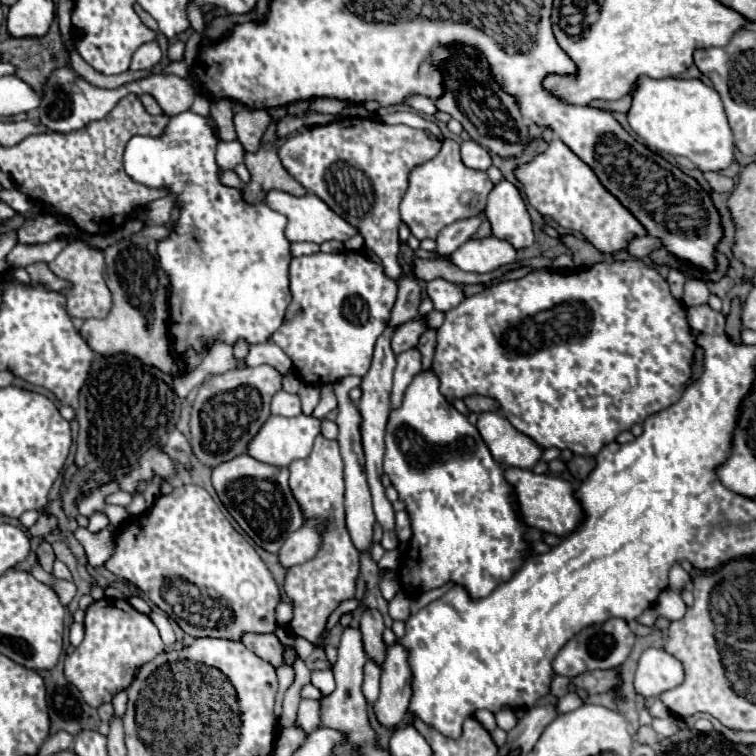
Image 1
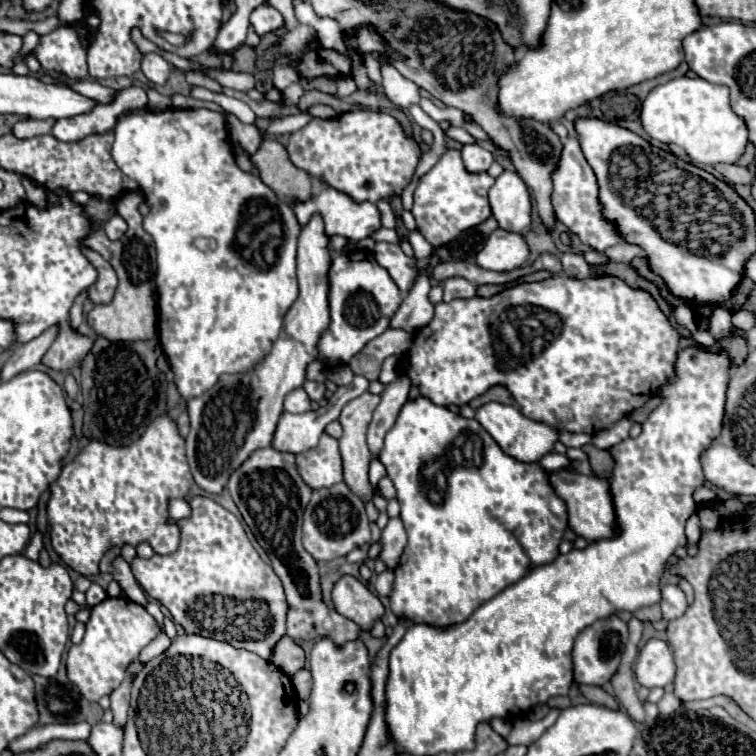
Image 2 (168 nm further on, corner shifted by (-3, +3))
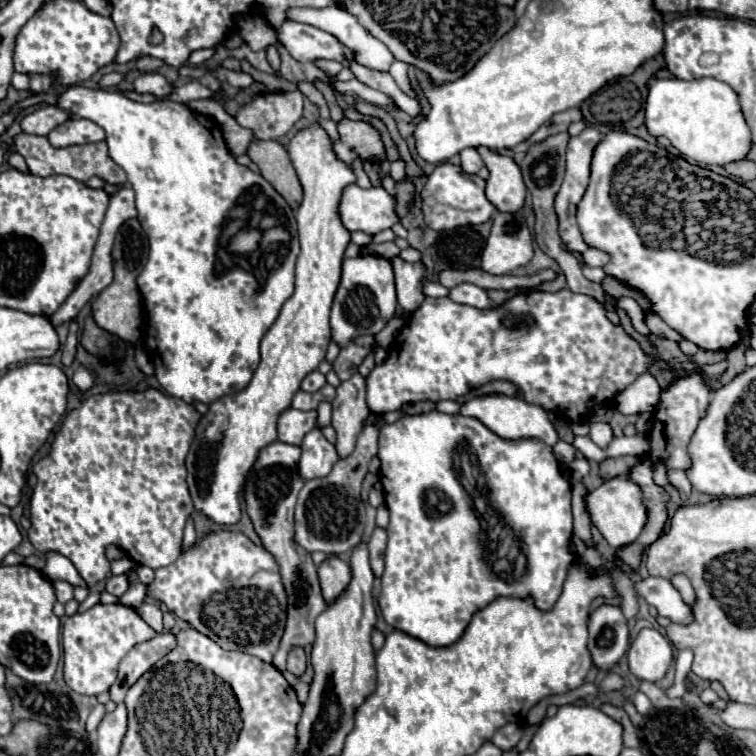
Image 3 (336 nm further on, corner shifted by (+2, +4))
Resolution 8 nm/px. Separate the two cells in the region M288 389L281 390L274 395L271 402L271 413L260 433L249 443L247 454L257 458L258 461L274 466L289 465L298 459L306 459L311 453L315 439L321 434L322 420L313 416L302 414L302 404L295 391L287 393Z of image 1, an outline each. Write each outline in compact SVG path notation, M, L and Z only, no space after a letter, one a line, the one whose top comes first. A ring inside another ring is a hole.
M288 389L281 390L280 393L274 395L271 402L272 415L282 415L283 417L298 417L302 414L302 404L295 391L287 393Z
M305 414L298 417L271 415L261 427L260 433L257 433L257 436L249 443L247 454L269 465L289 468L293 461L306 459L311 453L315 439L321 434L321 425L321 419Z

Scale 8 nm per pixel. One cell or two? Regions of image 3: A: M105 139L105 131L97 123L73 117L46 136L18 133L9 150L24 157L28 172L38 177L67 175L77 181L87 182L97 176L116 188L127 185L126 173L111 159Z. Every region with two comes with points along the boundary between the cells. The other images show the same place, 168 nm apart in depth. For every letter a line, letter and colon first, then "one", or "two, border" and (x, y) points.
A: two, border (46, 136), (48, 142), (55, 147), (104, 140)

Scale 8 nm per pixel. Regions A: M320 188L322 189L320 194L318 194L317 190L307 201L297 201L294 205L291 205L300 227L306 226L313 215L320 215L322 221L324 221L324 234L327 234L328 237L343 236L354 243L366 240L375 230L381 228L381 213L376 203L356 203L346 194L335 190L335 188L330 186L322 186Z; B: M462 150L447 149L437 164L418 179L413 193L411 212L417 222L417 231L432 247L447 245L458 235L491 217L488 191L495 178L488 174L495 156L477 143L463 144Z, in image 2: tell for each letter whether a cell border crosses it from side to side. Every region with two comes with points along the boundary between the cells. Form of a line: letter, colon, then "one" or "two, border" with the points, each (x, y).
A: one
B: two, border (461, 151), (461, 160), (467, 169), (474, 172), (486, 171)

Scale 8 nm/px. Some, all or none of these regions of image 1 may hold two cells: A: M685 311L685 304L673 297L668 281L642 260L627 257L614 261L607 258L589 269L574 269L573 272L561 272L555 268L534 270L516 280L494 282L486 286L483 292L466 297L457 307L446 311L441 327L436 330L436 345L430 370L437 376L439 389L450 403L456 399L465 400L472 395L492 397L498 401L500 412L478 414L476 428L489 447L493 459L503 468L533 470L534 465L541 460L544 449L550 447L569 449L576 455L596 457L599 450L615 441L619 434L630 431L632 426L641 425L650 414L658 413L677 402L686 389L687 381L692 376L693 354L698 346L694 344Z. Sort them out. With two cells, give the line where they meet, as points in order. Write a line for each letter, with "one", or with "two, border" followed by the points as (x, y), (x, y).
A: two, border (499, 412), (518, 430), (530, 436), (544, 448)

